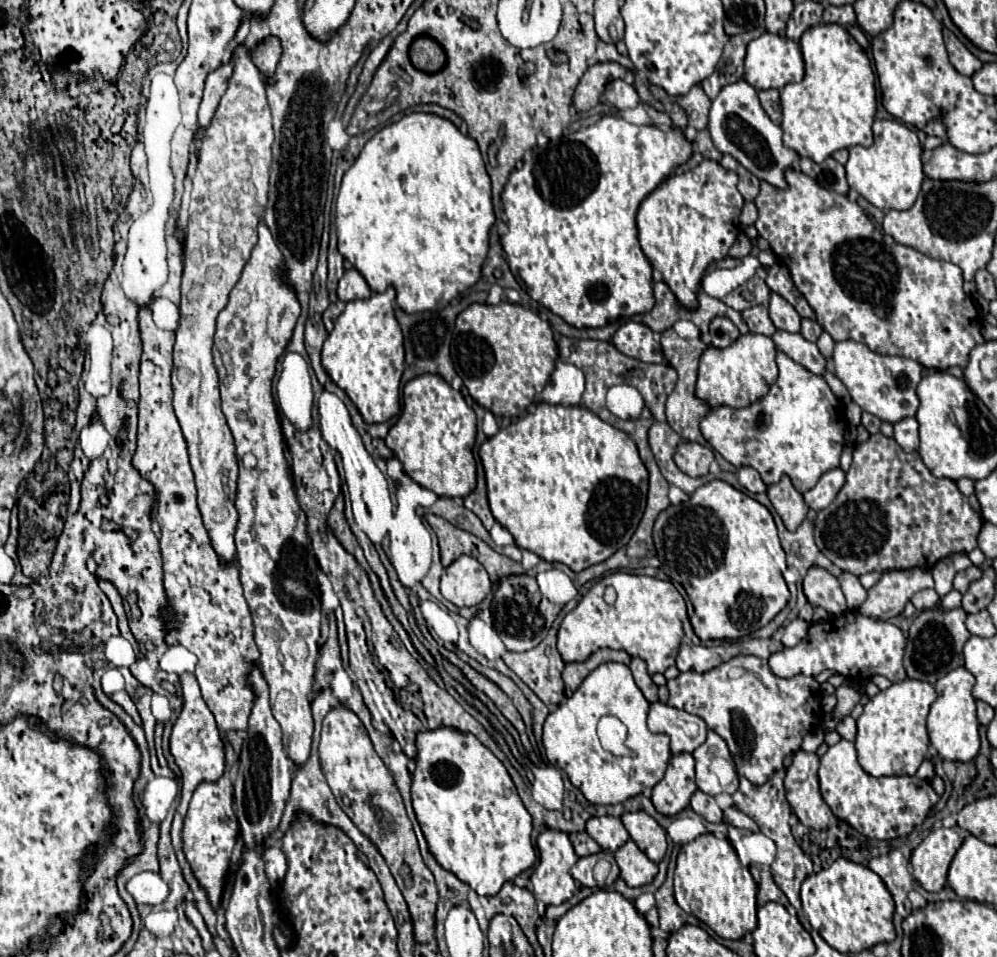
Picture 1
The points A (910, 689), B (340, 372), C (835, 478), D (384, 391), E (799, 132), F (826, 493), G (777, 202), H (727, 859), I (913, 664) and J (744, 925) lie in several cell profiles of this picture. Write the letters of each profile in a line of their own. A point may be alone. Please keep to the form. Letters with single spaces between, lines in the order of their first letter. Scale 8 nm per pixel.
A
B D
C F
E
G
H J
I

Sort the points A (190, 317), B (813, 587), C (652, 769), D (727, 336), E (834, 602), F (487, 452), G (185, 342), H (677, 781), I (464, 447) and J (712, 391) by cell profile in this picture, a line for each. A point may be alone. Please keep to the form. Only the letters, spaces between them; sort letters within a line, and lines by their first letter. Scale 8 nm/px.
A G
B E
C
D
F
H
I
J

